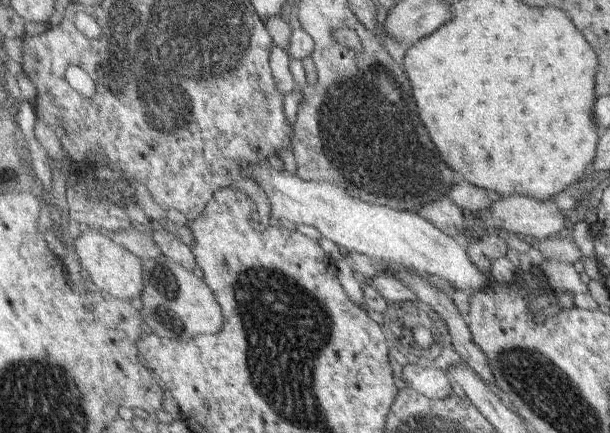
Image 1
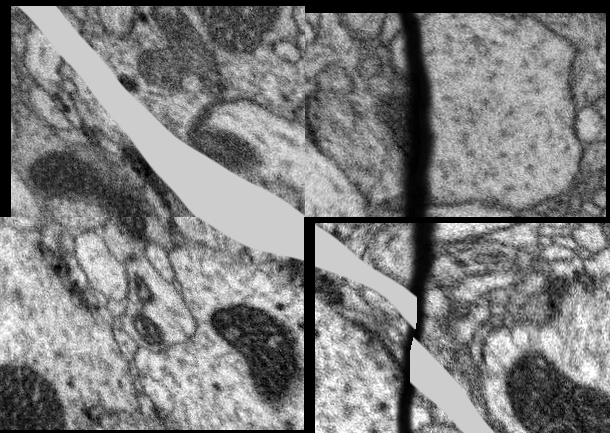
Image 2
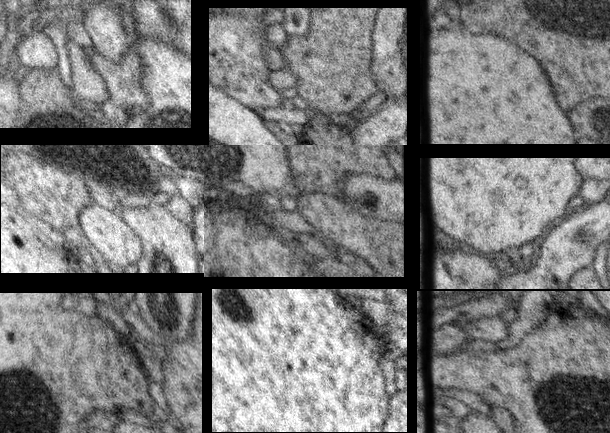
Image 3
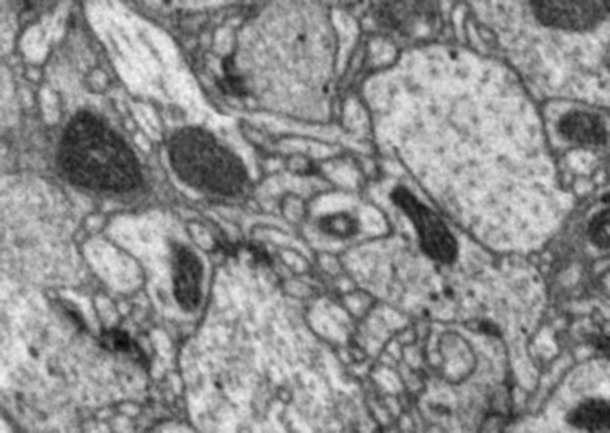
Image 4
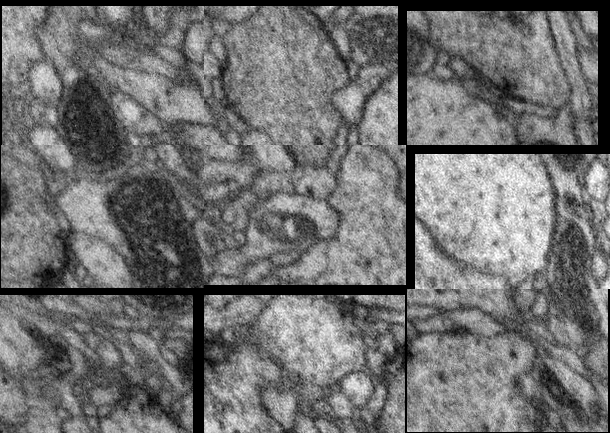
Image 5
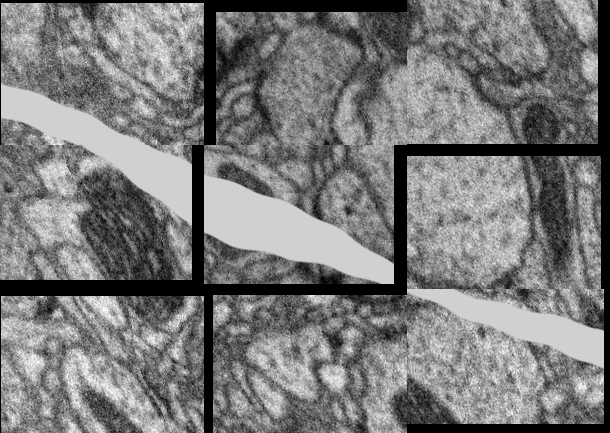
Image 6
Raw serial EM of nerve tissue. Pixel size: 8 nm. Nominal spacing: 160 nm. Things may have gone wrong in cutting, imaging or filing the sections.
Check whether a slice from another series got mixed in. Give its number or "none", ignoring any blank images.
none

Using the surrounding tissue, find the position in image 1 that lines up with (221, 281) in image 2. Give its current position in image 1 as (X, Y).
(236, 247)

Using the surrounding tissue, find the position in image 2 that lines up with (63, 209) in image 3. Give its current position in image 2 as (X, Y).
(58, 228)

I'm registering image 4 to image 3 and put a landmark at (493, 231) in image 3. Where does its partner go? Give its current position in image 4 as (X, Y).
(511, 221)

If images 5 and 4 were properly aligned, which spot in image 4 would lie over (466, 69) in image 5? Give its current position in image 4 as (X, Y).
(469, 56)

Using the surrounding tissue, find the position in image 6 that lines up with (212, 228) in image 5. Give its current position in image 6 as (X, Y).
(185, 236)

